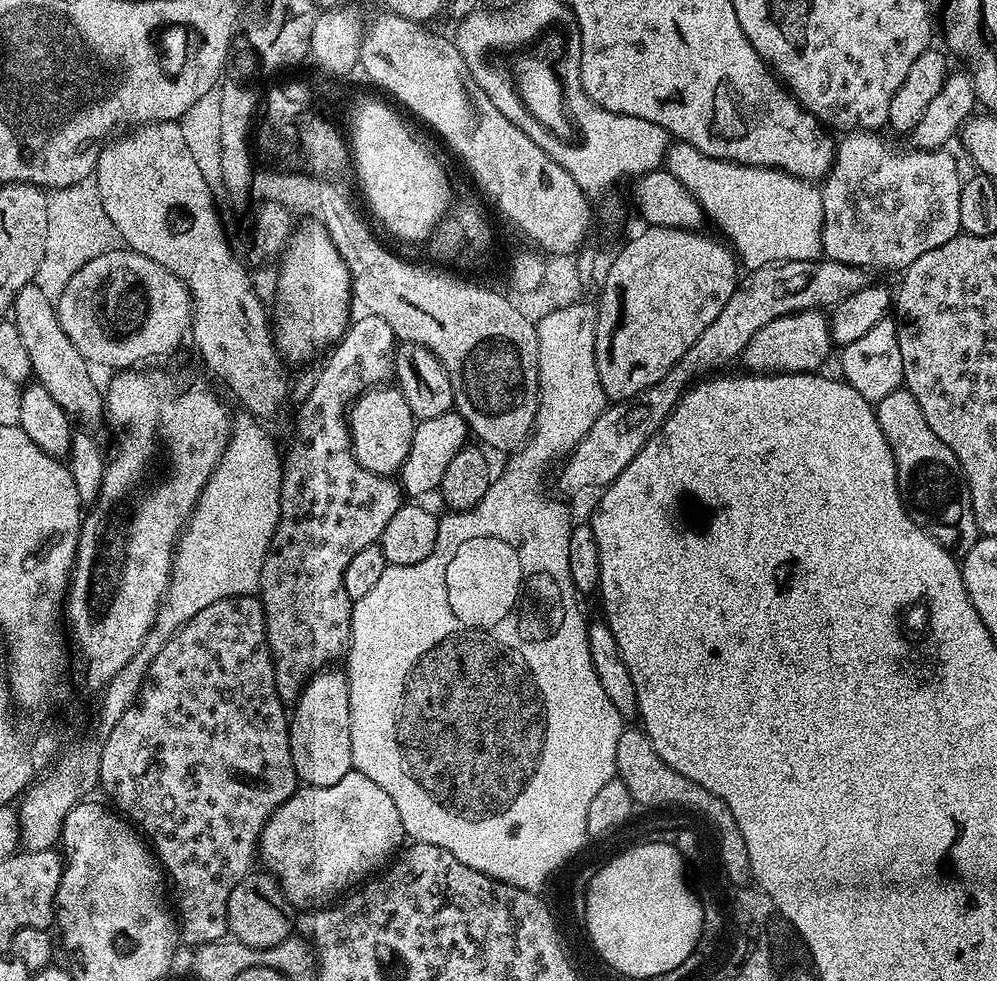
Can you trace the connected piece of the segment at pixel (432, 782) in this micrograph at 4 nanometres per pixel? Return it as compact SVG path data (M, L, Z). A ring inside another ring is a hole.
M577 302L570 306L563 306L562 309L554 310L553 313L547 314L546 317L535 323L536 333L538 334L540 405L536 411L536 423L531 436L524 441L519 450L507 457L508 465L505 466L504 473L501 476L499 473L493 479L484 497L473 508L468 508L465 512L452 512L451 514L447 514L448 516L446 514L440 516L438 542L434 542L434 550L430 554L430 558L422 558L422 562L418 562L414 566L389 564L386 570L382 570L382 578L375 584L374 590L369 590L360 600L353 603L352 640L348 643L348 651L346 653L346 661L348 660L346 675L348 677L348 693L350 694L350 750L352 751L352 766L355 771L366 774L366 778L370 782L374 782L376 787L381 788L384 791L384 795L390 798L394 811L400 815L400 826L403 835L409 841L417 844L442 846L446 850L450 850L450 854L454 854L454 858L458 858L458 862L462 862L462 866L470 866L470 870L478 870L490 878L501 880L510 886L525 888L527 892L534 893L541 891L543 882L548 876L548 868L552 868L552 864L560 864L560 860L564 860L564 856L568 856L568 852L572 852L572 848L576 848L576 844L580 844L580 840L590 840L588 827L586 826L586 814L590 810L590 802L598 795L598 790L602 790L602 786L606 786L606 782L610 782L616 776L618 738L626 727L625 721L618 714L618 710L614 710L614 702L610 702L606 690L602 690L602 682L598 682L598 674L594 674L594 662L590 662L590 642L588 641L589 621L587 619L584 620L583 614L580 613L580 604L576 601L578 593L576 587L572 585L572 579L570 578L570 534L574 527L574 519L572 520L567 506L562 501L555 500L554 497L547 496L544 493L544 475L547 474L548 467L556 459L559 461L561 458L567 457L573 446L584 437L586 430L590 430L590 426L594 426L596 419L601 416L604 409L610 403L608 396L602 390L602 382L598 382L598 370L596 369L596 359L594 358L596 309L591 303L589 305L584 303Z

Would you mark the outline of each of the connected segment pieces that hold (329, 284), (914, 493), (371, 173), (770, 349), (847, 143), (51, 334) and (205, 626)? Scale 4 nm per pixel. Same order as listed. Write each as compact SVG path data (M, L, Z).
M321 226L308 228L304 233L297 235L289 243L283 253L280 264L280 277L276 280L276 312L274 308L274 339L281 357L285 361L300 364L311 358L315 352L323 353L340 343L344 333L348 331L350 315L348 311L354 308L351 275L348 266L334 242L328 237L327 230Z
M901 386L894 394L886 394L886 398L875 401L874 407L878 426L882 426L882 434L894 454L896 489L904 499L908 516L943 548L960 548L961 553L968 552L981 531L976 525L970 490L954 450L930 430L930 422L922 415L918 398L914 398L907 388Z
M364 100L352 108L350 145L355 179L372 212L400 240L427 241L439 220L447 217L454 198L444 168L412 137L391 103Z
M823 311L791 312L789 316L774 318L774 322L766 322L754 338L745 346L742 353L742 361L749 373L752 374L775 374L778 372L816 372L828 360L828 355L834 351L832 331L828 325L829 317Z
M854 132L841 140L844 141L835 145L832 168L819 189L824 211L821 246L827 259L855 268L877 268L880 272L892 272L895 268L909 268L914 258L922 258L926 250L934 250L950 242L950 238L961 235L958 206L962 175L948 150L912 146L907 152L904 148L887 144L876 132Z
M36 282L27 284L18 294L11 311L14 323L18 326L18 334L22 334L22 342L30 354L33 377L49 391L54 402L58 402L58 406L62 406L73 421L84 420L88 424L103 421L106 416L106 400L101 385L100 388L96 385L87 358L79 353L59 324L53 297L48 297L38 285Z
M255 595L235 596L222 598L222 602L213 602L210 606L206 606L206 610L198 610L198 614L194 614L194 618L190 618L190 622L181 626L169 638L166 646L158 650L148 671L148 678L140 688L138 698L130 706L130 710L126 710L126 714L118 718L118 726L114 726L110 738L106 738L102 750L99 787L102 792L104 788L105 794L109 796L107 799L150 841L154 855L160 861L174 889L175 899L176 896L180 899L178 936L183 943L184 940L192 944L191 946L218 943L229 935L230 896L234 894L234 888L238 886L238 882L242 882L245 876L253 871L252 859L255 856L257 859L258 845L261 843L268 820L272 819L273 814L279 812L282 805L288 803L291 796L296 795L298 781L294 770L294 758L290 754L289 719L285 701L281 700L279 693L276 692L276 670L272 665L272 652L268 648L264 605Z

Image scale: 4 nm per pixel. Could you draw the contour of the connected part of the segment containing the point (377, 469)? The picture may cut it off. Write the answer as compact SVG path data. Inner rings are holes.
M396 386L370 388L357 398L348 410L348 429L352 435L352 452L366 470L379 476L395 477L410 454L418 421L410 410L410 402Z

